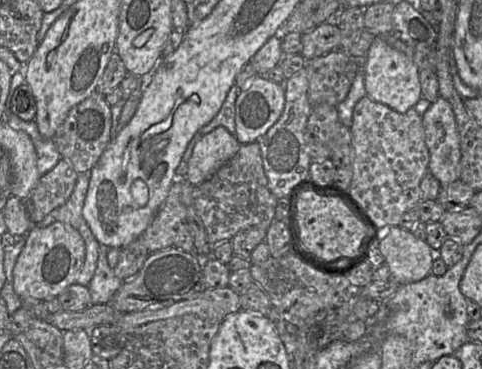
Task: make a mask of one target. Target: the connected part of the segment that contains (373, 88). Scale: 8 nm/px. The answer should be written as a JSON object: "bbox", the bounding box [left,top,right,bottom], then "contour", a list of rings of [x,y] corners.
{"bbox":[364,35,422,113],"contour":[[[377,35],[364,60],[364,85],[374,101],[405,113],[422,97],[419,68],[403,52],[393,47],[384,35]]]}

